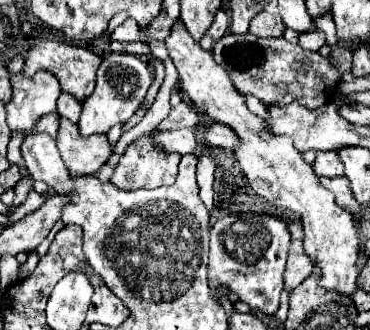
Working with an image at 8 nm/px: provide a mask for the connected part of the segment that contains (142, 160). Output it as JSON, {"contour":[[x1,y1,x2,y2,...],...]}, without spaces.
{"contour":[[151,134,139,136,127,146,111,182,123,190,169,186,177,178,181,156,159,150]]}

